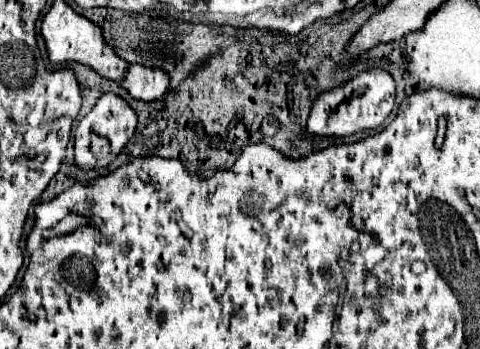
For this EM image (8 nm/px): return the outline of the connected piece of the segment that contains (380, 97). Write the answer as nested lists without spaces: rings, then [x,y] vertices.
[[[383,69],[363,71],[353,79],[333,89],[321,91],[317,95],[311,107],[311,115],[307,119],[307,129],[321,137],[345,137],[365,129],[375,129],[391,113],[393,99],[395,99],[395,81],[387,71]]]

